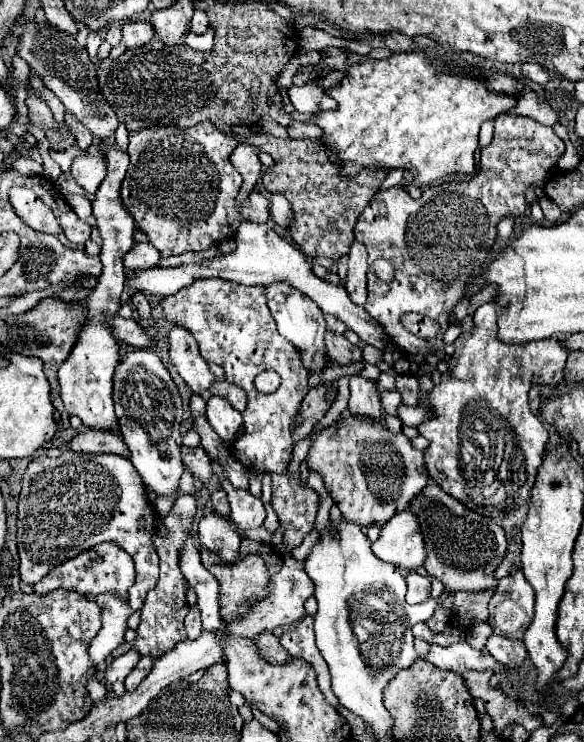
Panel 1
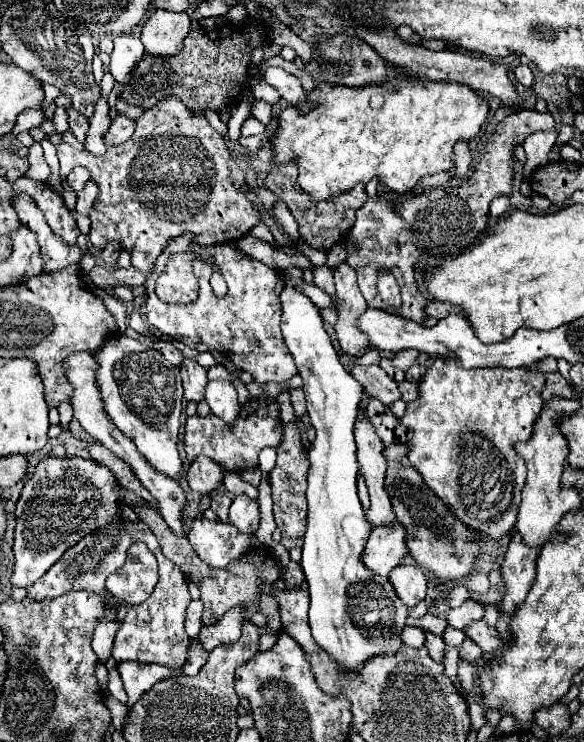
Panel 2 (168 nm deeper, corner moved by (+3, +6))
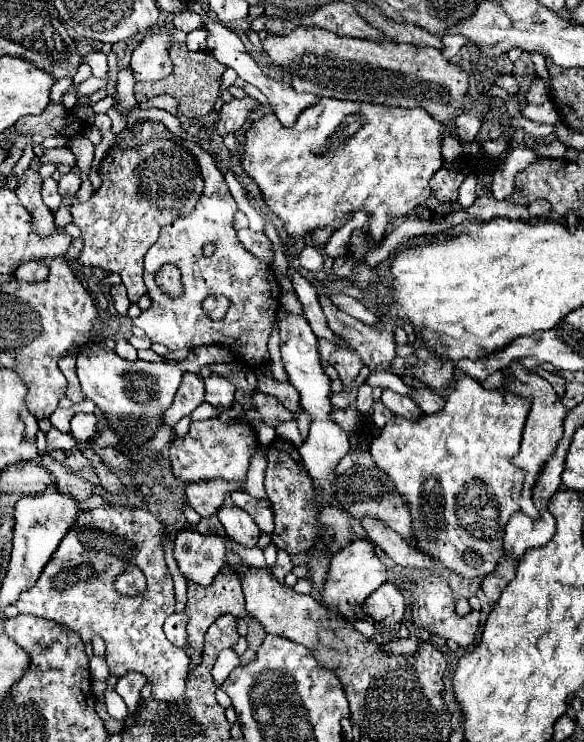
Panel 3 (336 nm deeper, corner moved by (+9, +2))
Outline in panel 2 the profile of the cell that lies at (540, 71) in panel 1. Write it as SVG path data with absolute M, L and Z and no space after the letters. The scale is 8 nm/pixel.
M517 65L513 69L513 75L515 75L517 83L521 83L523 87L531 87L531 83L533 83L533 71L529 69L529 65Z

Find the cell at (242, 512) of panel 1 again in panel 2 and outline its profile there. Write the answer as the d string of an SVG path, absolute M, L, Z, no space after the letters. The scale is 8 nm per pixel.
M239 495L229 507L229 521L241 531L253 535L259 529L259 505L257 501Z

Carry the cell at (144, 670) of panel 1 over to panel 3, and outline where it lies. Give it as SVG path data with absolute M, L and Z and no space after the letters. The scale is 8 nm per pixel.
M129 671L129 673L125 673L125 675L117 681L115 691L117 691L117 693L123 697L123 701L127 703L129 715L133 715L135 709L137 709L137 703L139 703L139 699L141 699L141 689L143 689L145 681L147 681L147 679L143 677L143 673L137 673L137 671Z

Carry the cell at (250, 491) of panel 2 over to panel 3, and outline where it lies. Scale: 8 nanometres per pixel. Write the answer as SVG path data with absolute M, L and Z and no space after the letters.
M243 491L233 493L231 499L233 499L233 503L237 507L241 507L243 511L253 515L255 523L259 525L259 529L263 533L271 535L271 531L273 531L273 511L271 511L271 507L269 507L269 503L265 499L255 499L255 497L251 497L251 495L243 493Z

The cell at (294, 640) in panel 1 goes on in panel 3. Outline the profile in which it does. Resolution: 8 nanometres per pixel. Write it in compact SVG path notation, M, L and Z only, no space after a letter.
M223 649L223 651L219 653L219 657L217 657L217 663L215 663L213 671L211 671L215 683L221 685L239 663L241 663L241 661L239 661L239 655L237 655L233 649Z

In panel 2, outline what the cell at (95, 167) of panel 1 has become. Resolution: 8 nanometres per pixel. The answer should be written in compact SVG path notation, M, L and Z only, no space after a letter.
M75 167L75 169L67 175L67 183L69 183L69 187L71 187L75 193L81 191L83 185L85 185L89 179L91 179L91 175L89 175L89 171L87 171L85 167Z

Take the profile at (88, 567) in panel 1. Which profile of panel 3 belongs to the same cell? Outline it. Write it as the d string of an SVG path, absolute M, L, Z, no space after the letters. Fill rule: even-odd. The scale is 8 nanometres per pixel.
M105 505L99 509L83 511L81 517L77 517L77 525L65 535L65 541L57 547L57 553L53 553L51 561L45 565L41 577L37 579L37 585L17 599L19 613L31 613L43 619L53 619L61 625L71 627L81 635L81 639L87 643L97 633L103 637L107 645L105 661L109 665L111 675L121 677L127 671L139 671L153 683L153 699L159 701L177 701L185 695L185 679L187 679L187 667L189 657L181 647L175 647L163 633L165 619L175 611L175 591L173 591L173 579L169 575L169 569L163 559L163 539L165 527L145 509L137 507L123 507L123 505ZM127 561L133 561L133 565L141 567L149 577L149 593L141 593L139 597L125 597L113 589L113 581L117 573L123 573Z

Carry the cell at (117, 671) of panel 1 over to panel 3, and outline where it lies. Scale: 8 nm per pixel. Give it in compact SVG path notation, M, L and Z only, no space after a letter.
M107 689L105 691L105 703L107 703L107 713L113 719L125 719L127 717L125 701L121 701L121 697L119 697L119 693L115 689Z

